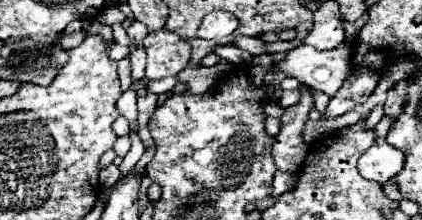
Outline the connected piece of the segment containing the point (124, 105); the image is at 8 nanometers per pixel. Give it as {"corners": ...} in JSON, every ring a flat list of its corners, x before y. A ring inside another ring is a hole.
{"corners":[[128,89,128,91,122,95,122,99,118,101,118,109,120,109,122,115,126,115,126,117,130,119,130,123,134,123,138,111,136,111,136,93,134,93,132,89]]}

